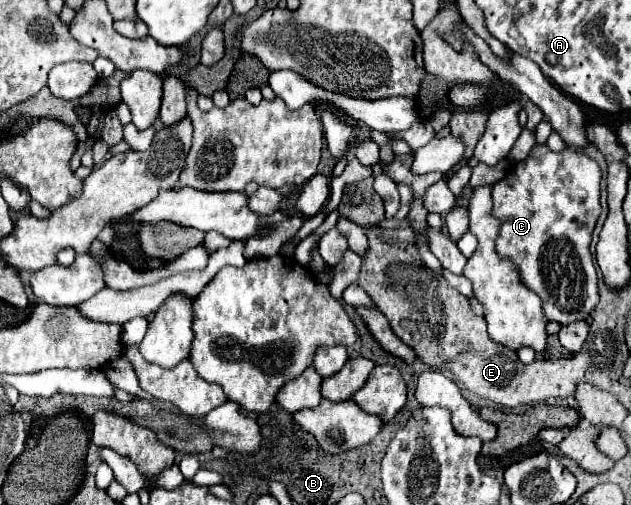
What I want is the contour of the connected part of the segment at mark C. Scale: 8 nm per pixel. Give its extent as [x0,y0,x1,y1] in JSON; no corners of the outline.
[493,145,601,323]

